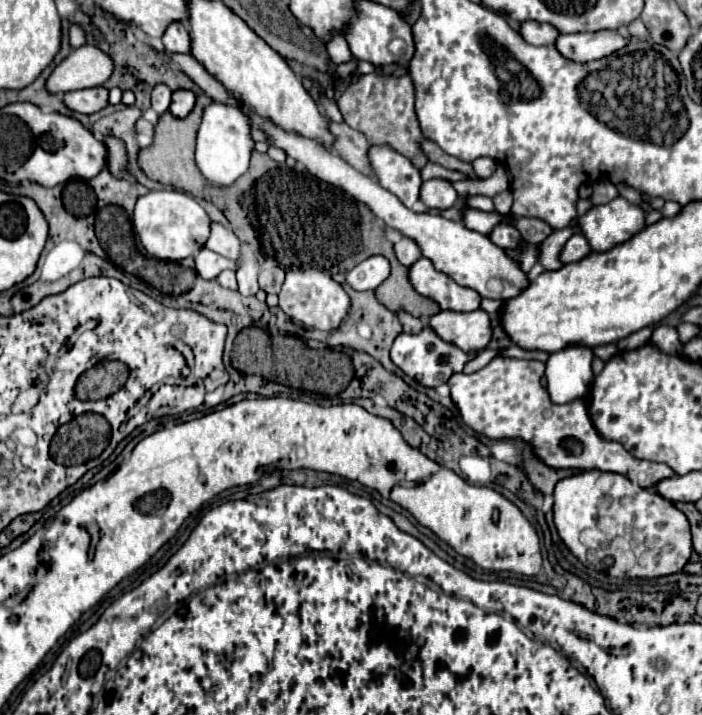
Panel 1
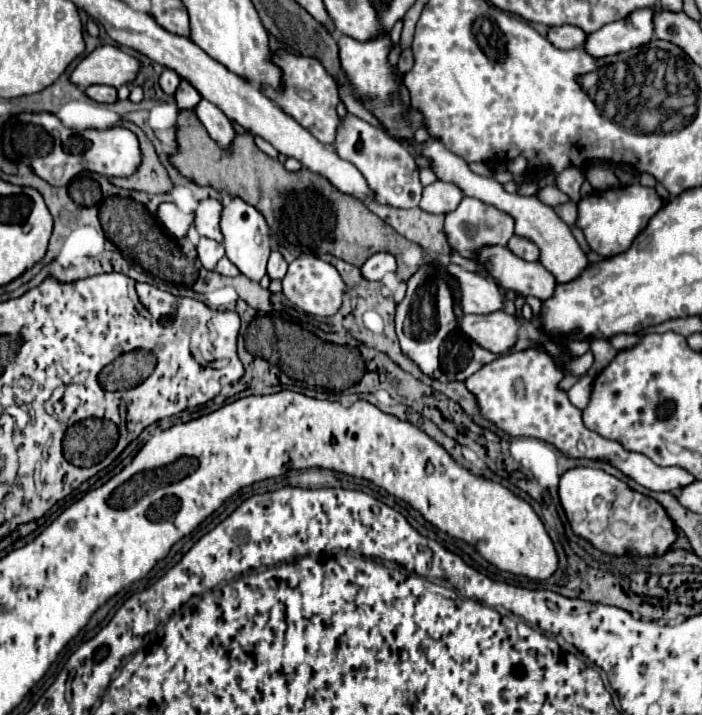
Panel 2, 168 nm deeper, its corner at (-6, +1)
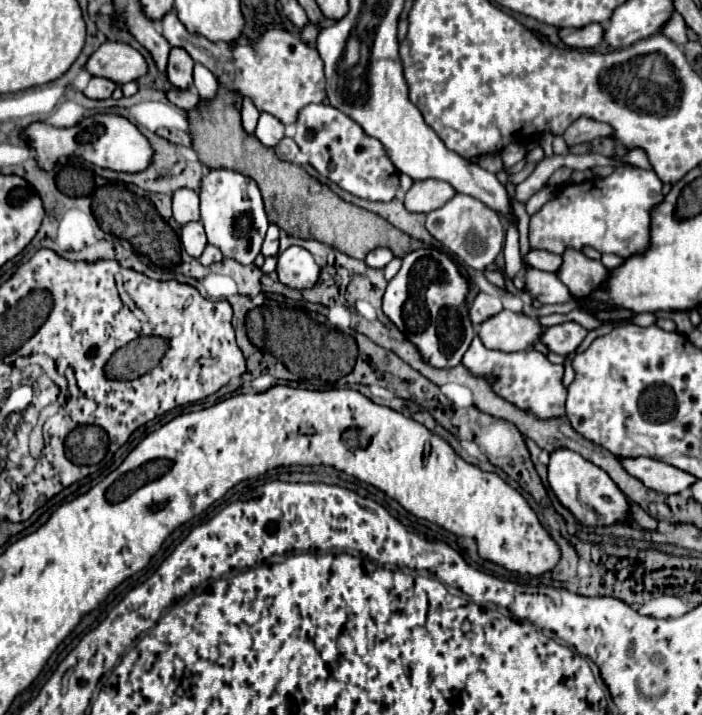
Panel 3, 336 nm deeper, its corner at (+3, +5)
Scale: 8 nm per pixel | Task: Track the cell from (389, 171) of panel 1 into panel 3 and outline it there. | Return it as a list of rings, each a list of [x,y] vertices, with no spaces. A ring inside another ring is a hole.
[[[311,104],[299,112],[293,140],[301,152],[309,154],[311,166],[325,178],[339,184],[353,196],[371,202],[391,202],[399,192],[399,170],[385,152],[385,146],[365,134],[365,130],[347,114],[331,104]]]

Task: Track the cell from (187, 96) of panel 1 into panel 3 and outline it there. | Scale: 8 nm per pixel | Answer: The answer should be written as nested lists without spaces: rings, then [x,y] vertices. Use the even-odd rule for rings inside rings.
[[[171,48],[169,64],[167,64],[167,78],[179,90],[187,90],[193,84],[193,60],[185,50]]]

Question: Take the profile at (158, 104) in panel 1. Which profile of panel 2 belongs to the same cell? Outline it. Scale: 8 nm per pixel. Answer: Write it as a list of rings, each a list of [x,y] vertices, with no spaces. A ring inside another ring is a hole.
[[[164,68],[162,76],[160,76],[160,86],[162,86],[162,90],[164,90],[168,96],[174,96],[178,84],[180,84],[180,76],[178,76],[174,70]]]

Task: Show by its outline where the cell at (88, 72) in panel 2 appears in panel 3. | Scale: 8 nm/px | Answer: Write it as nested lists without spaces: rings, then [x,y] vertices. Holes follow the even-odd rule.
[[[105,42],[89,56],[85,70],[91,76],[107,78],[123,86],[143,76],[147,72],[147,64],[135,48],[123,42]]]

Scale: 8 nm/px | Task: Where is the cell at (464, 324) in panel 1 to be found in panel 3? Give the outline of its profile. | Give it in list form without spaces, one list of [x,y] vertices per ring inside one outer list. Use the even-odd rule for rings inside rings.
[[[501,310],[489,320],[479,324],[477,336],[485,344],[485,348],[501,350],[501,352],[517,352],[527,350],[543,332],[543,326],[523,314],[515,314],[511,310]]]

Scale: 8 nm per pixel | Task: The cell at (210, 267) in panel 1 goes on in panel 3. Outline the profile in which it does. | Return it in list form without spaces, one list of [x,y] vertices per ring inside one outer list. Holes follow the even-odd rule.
[[[189,222],[187,226],[181,228],[181,244],[185,252],[193,258],[201,258],[205,246],[207,246],[207,236],[203,230],[201,222]]]

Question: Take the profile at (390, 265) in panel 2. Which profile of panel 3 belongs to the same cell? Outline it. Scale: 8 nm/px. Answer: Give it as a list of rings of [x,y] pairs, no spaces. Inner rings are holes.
[[[375,248],[375,250],[371,250],[371,252],[367,254],[365,264],[371,266],[371,268],[385,268],[391,260],[393,260],[391,250],[387,250],[387,248]]]

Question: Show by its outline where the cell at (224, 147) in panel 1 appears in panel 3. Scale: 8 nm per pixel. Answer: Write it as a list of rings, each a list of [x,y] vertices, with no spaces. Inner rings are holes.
[[[171,90],[167,92],[167,98],[181,110],[193,110],[201,104],[201,96],[195,94],[195,92],[189,92],[189,90]]]

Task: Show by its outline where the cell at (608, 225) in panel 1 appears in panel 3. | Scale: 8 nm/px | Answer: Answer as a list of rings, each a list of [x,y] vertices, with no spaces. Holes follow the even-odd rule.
[[[617,166],[615,172],[607,178],[597,178],[583,184],[569,184],[559,188],[555,198],[547,202],[537,214],[531,216],[529,222],[529,242],[531,248],[549,250],[553,254],[563,254],[567,246],[581,250],[583,246],[591,246],[599,252],[617,254],[621,258],[629,258],[635,252],[643,252],[649,246],[649,212],[663,200],[661,194],[663,184],[659,182],[653,170],[641,170],[633,166]]]

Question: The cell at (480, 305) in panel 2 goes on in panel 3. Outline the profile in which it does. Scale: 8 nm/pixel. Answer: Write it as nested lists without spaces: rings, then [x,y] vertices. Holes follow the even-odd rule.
[[[479,292],[469,308],[469,318],[473,324],[479,324],[479,322],[495,316],[499,310],[503,310],[503,304],[497,296],[489,296],[485,292]]]

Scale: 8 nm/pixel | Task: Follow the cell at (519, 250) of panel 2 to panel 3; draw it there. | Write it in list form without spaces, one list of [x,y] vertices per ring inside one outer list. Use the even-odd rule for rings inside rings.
[[[531,248],[523,256],[523,260],[525,260],[525,264],[539,268],[539,270],[547,270],[547,272],[555,272],[559,268],[559,262],[561,262],[561,258],[557,254],[551,254],[547,250],[537,250],[537,248]]]

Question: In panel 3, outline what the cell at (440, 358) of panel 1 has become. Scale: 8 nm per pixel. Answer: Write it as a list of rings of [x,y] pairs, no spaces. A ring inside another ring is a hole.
[[[419,248],[403,258],[401,270],[389,282],[383,296],[383,312],[409,338],[427,364],[449,370],[461,364],[475,336],[475,328],[467,318],[467,292],[467,278],[445,252],[437,248]]]

